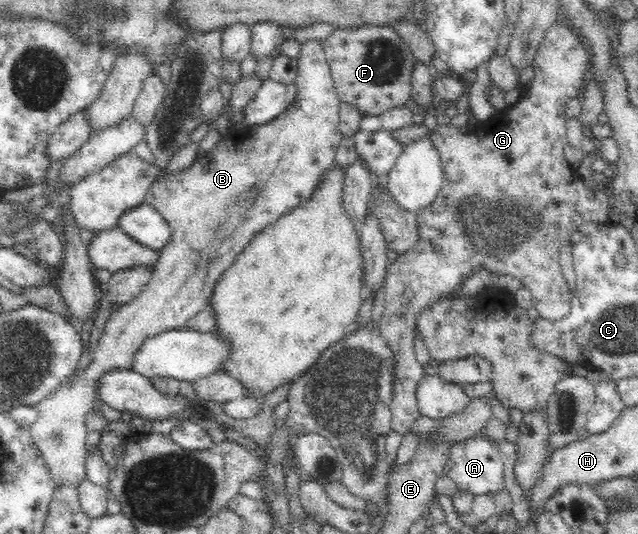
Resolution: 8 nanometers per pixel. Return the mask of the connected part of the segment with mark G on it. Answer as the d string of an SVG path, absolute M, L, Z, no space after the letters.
M559 21L544 35L544 39L540 44L532 65L535 75L531 83L522 88L520 97L515 104L508 105L501 112L495 112L487 122L480 123L473 131L459 131L447 122L441 121L440 125L430 132L433 145L439 152L443 166L442 186L440 186L440 190L438 190L438 194L436 194L434 200L430 200L428 204L416 210L416 244L414 244L410 250L400 254L394 262L389 262L387 265L387 274L382 290L386 304L378 325L380 338L384 339L384 344L388 345L388 350L392 351L391 430L395 431L397 434L403 436L408 433L410 424L421 415L417 405L416 391L420 380L422 380L422 377L428 372L427 368L423 367L418 362L415 355L414 338L416 338L416 334L418 333L416 326L418 315L420 311L428 306L428 304L432 304L433 301L438 300L438 298L446 294L458 291L461 284L464 284L465 277L470 273L485 269L486 271L490 271L494 276L504 274L514 276L514 278L517 278L521 282L521 286L530 290L533 298L533 307L539 312L540 318L556 322L557 320L563 319L571 311L573 295L570 293L570 290L568 290L568 284L566 284L561 265L559 264L559 249L565 243L570 242L572 234L579 230L579 226L582 222L596 222L598 224L609 223L609 211L611 210L608 203L608 194L603 191L603 186L591 193L590 189L580 180L580 177L577 177L574 168L566 161L564 155L564 145L567 144L566 123L568 121L565 106L571 98L577 97L578 94L580 94L579 90L584 83L583 77L585 73L589 71L589 65L589 53L585 46L583 46L582 41L578 40L578 36L576 36L576 33L574 33L570 27L562 21Z

